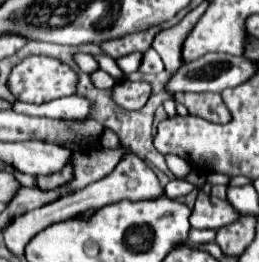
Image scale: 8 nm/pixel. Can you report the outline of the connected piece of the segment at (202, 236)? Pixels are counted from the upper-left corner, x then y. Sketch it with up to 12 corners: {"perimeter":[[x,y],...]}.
{"perimeter":[[194,230],[188,242],[206,244],[216,236],[214,230]]}

